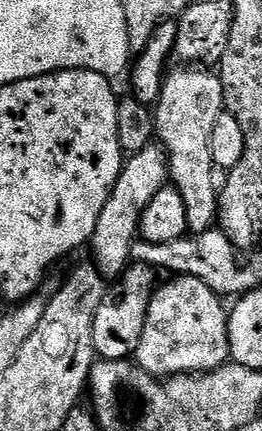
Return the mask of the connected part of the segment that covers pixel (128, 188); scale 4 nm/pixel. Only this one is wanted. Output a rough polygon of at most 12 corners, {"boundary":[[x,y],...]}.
{"boundary":[[157,142],[123,162],[88,251],[104,277],[122,275],[140,217],[167,187]]}

